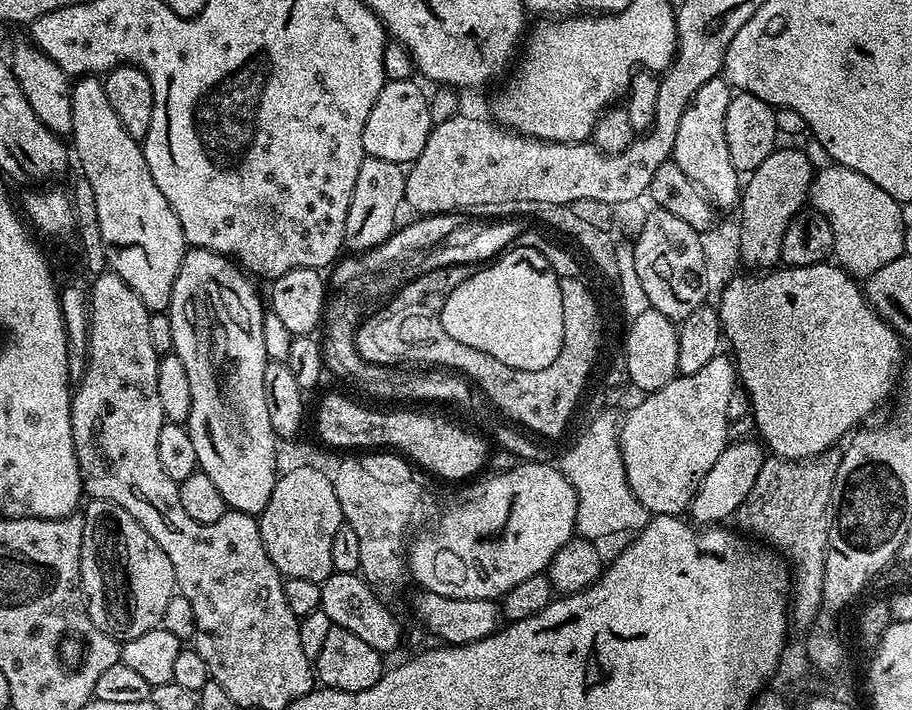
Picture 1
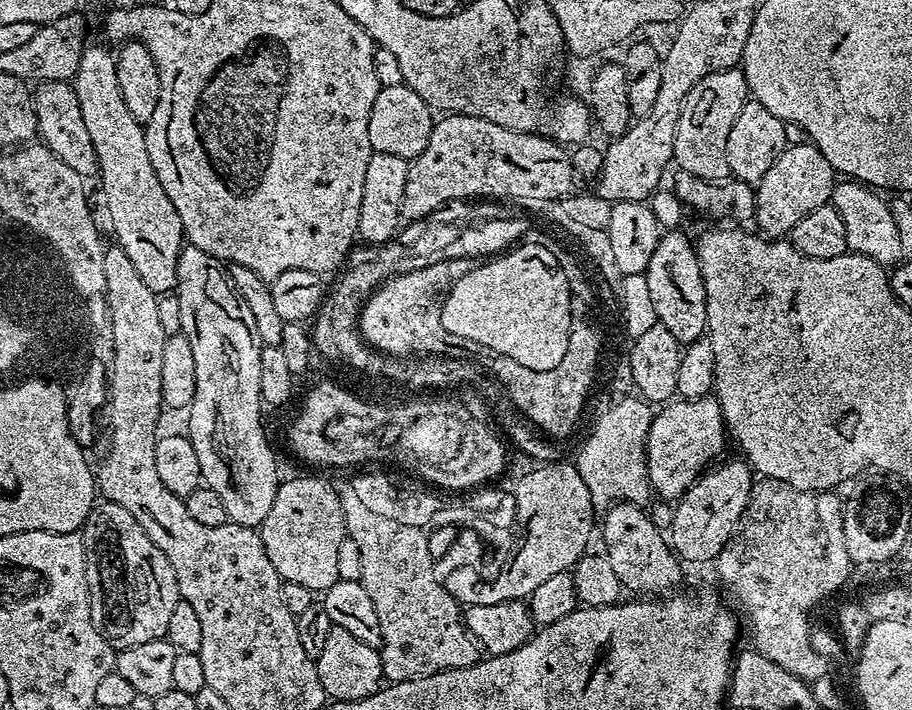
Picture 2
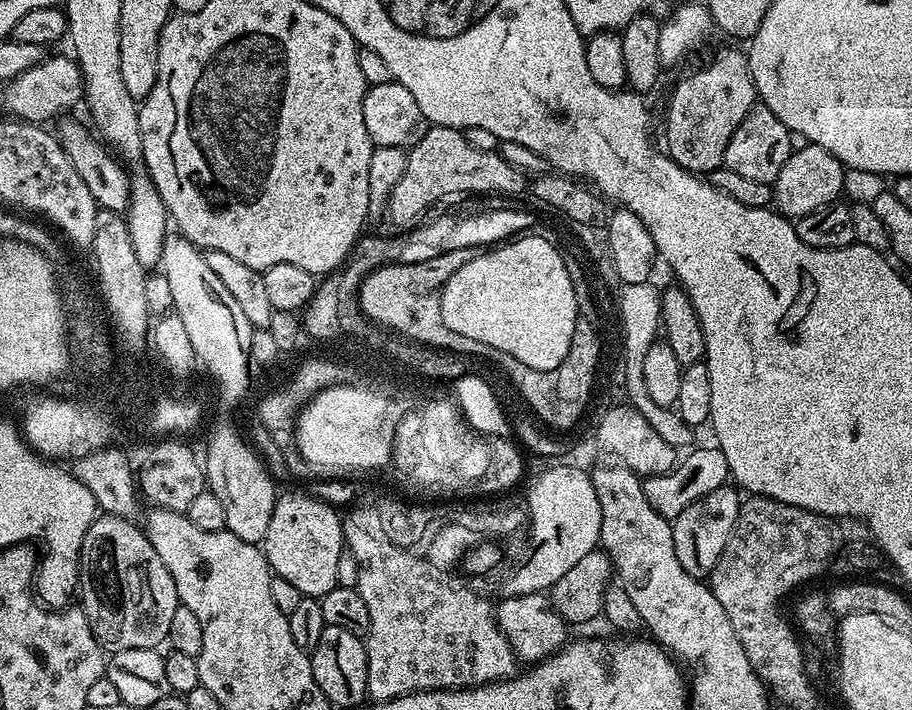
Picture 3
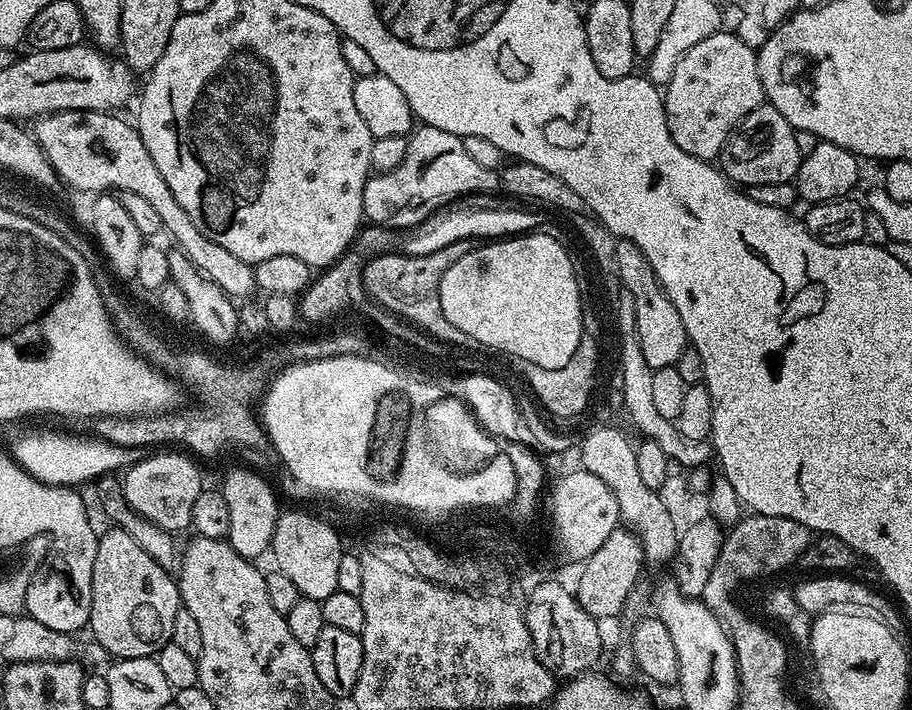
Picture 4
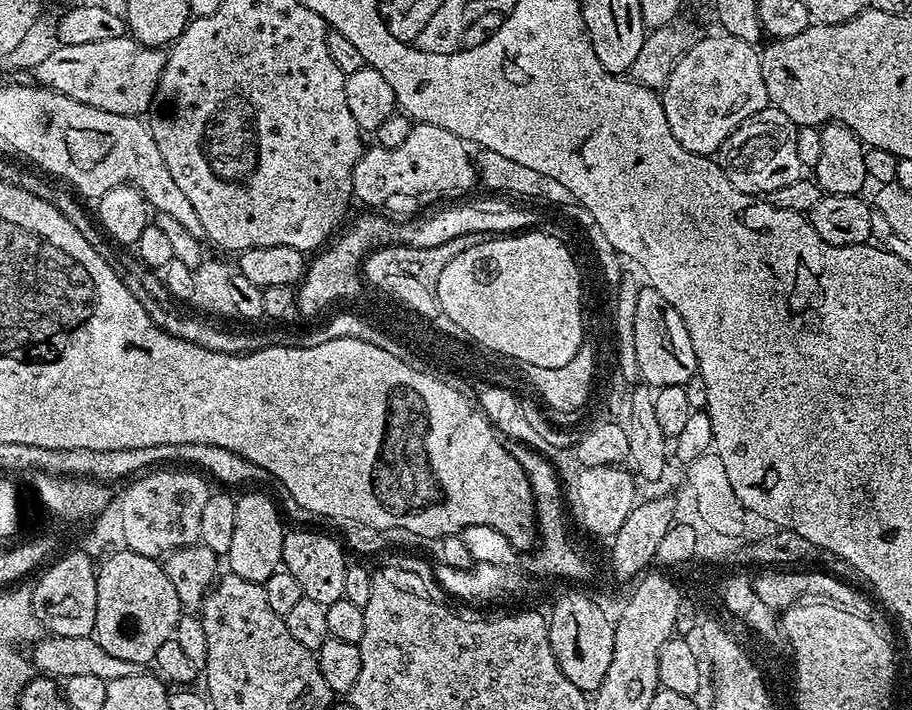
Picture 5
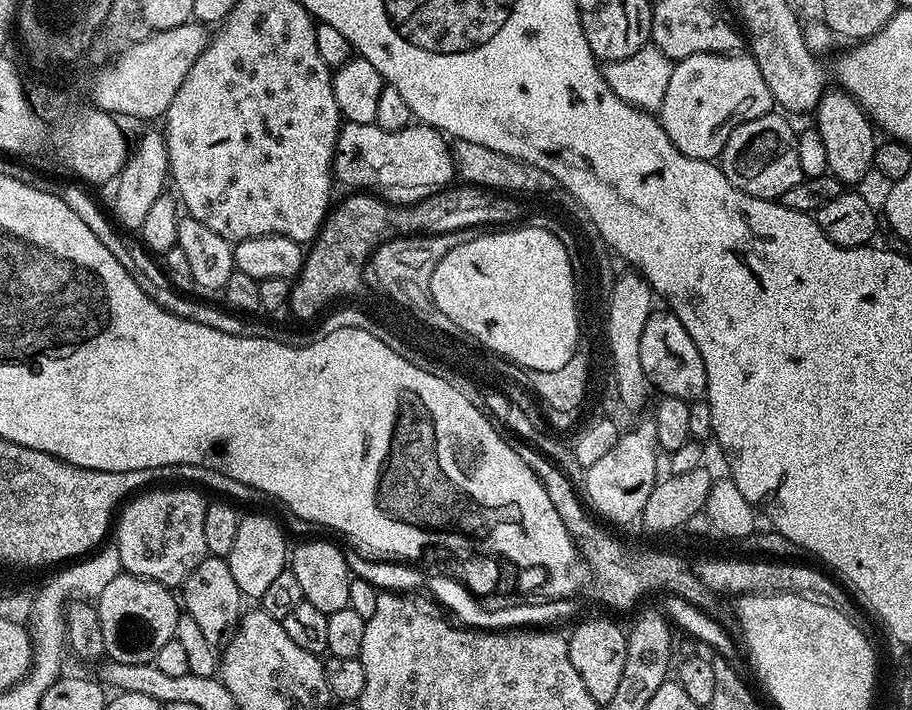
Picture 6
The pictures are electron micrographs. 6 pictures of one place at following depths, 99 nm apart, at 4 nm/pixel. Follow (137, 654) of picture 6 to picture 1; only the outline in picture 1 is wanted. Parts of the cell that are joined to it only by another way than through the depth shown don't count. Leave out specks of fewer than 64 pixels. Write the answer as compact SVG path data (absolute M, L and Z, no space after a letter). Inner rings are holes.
M89 499L83 505L82 515L80 587L94 626L117 642L161 627L162 614L166 614L166 605L177 591L174 566L166 558L166 550L114 502Z

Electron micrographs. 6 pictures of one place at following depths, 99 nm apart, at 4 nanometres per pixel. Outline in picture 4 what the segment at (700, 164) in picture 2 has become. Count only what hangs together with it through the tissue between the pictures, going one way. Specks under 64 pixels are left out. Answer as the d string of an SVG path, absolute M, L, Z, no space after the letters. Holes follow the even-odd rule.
M732 30L715 32L710 38L702 38L698 46L694 46L678 62L678 70L674 70L674 78L663 89L666 122L670 126L670 134L686 154L699 160L715 161L719 157L726 138L736 129L736 125L746 118L746 114L765 103L764 87L756 65L757 49L742 42Z

